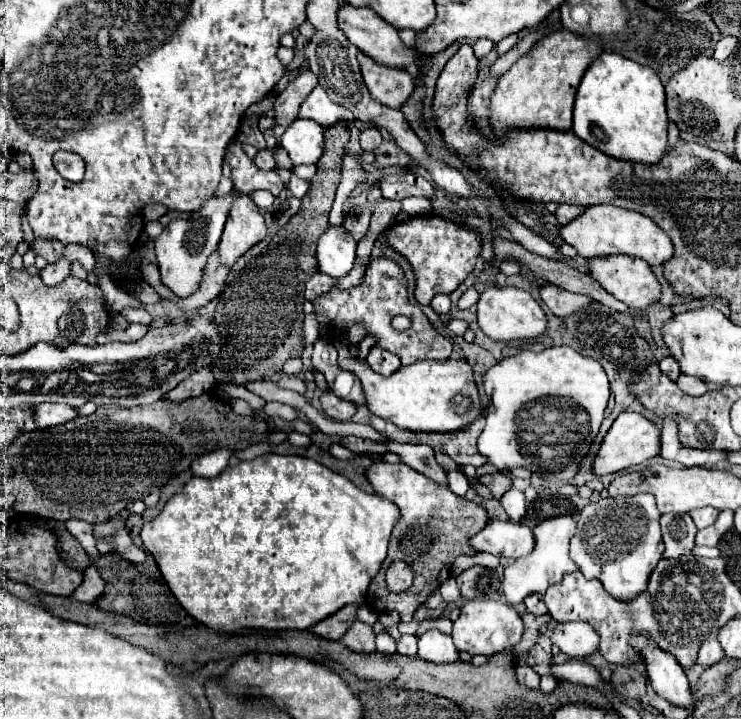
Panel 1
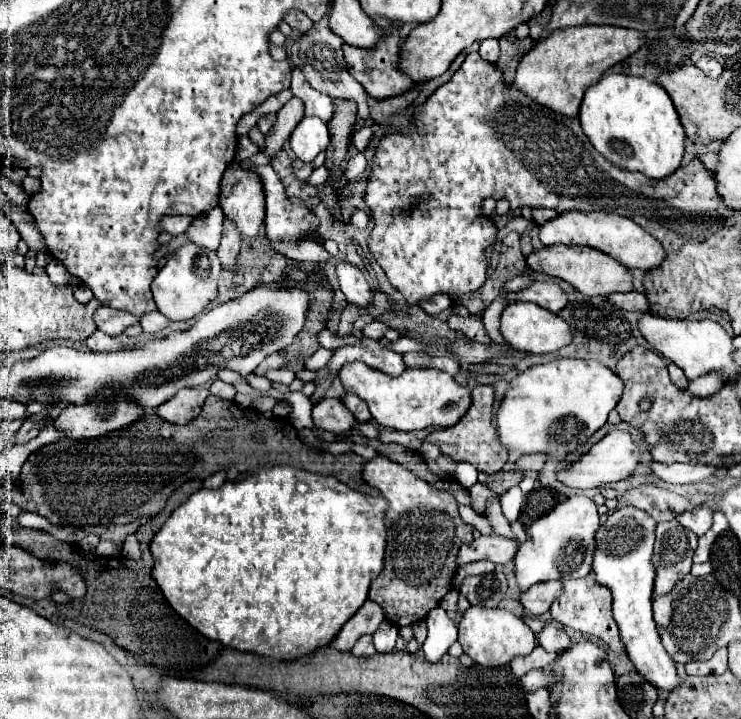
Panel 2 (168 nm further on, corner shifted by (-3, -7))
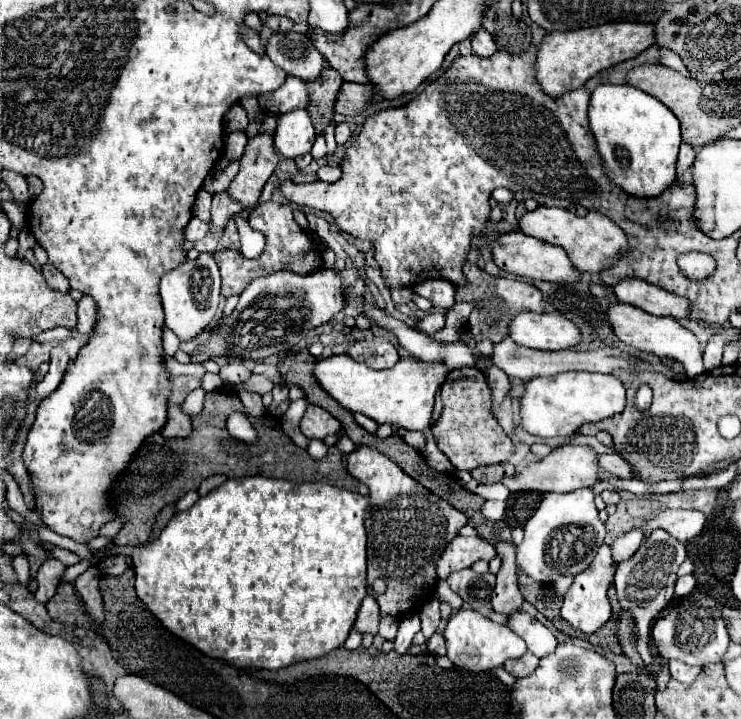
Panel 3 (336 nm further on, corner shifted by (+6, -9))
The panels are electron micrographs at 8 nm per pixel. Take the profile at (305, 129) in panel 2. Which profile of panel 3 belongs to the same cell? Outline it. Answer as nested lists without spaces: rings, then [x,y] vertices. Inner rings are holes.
[[[294,109],[278,117],[278,127],[274,133],[274,147],[284,157],[298,157],[310,153],[316,131],[306,109]]]

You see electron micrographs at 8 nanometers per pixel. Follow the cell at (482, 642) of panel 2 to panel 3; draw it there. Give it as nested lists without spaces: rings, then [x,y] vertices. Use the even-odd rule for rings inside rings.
[[[460,609],[460,611],[452,613],[452,617],[448,619],[448,625],[444,629],[444,637],[446,637],[448,659],[456,667],[472,671],[472,673],[480,673],[480,671],[500,667],[500,665],[504,665],[504,661],[518,659],[526,653],[524,639],[520,639],[506,625],[492,623],[488,617],[484,617],[472,609]]]

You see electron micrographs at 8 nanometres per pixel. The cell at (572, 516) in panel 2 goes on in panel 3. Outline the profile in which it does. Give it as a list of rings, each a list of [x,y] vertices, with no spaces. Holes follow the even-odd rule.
[[[592,487],[572,493],[546,493],[536,513],[524,525],[524,541],[518,545],[516,563],[532,579],[552,583],[562,575],[578,575],[586,569],[604,543],[604,537],[606,527],[598,517]]]

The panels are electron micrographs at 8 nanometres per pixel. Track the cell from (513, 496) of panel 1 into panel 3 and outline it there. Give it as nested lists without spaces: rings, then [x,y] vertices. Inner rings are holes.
[[[486,501],[482,505],[482,515],[490,521],[500,521],[504,515],[504,509],[506,509],[504,501]]]

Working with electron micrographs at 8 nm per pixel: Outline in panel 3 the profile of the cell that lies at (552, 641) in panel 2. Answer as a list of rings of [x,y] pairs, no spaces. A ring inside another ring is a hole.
[[[524,611],[512,613],[512,615],[508,617],[508,627],[510,627],[516,635],[520,635],[520,637],[526,641],[528,649],[530,649],[536,657],[548,655],[548,653],[554,651],[554,647],[558,645],[554,633],[552,633],[546,625],[542,625],[538,619],[530,617],[530,615],[524,613]]]

